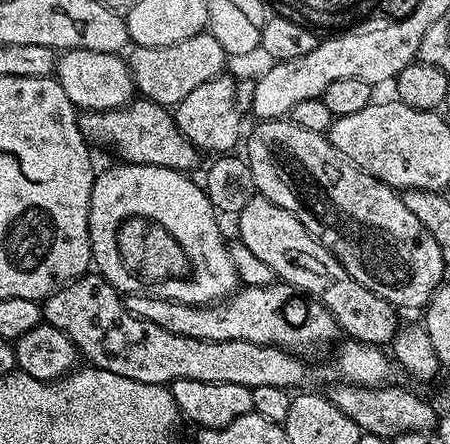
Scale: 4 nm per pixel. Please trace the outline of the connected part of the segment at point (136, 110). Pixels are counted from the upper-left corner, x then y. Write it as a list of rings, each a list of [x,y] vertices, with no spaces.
[[[137,98],[123,108],[112,108],[106,112],[82,111],[79,119],[81,132],[90,145],[114,148],[124,163],[163,166],[186,174],[192,173],[197,164],[199,150],[181,133],[173,121],[173,112],[166,105]]]

